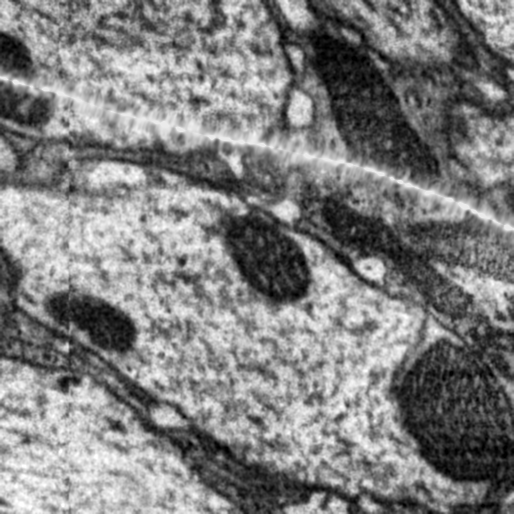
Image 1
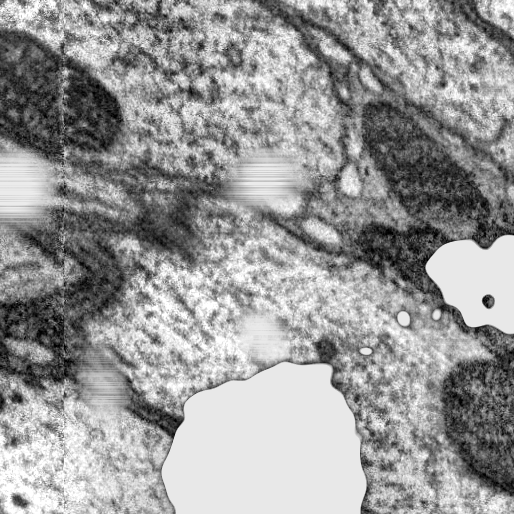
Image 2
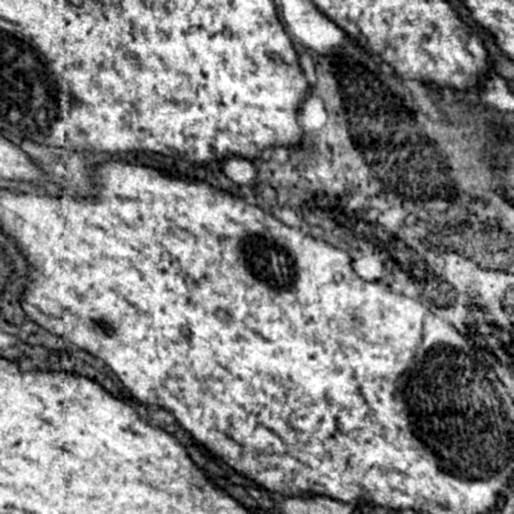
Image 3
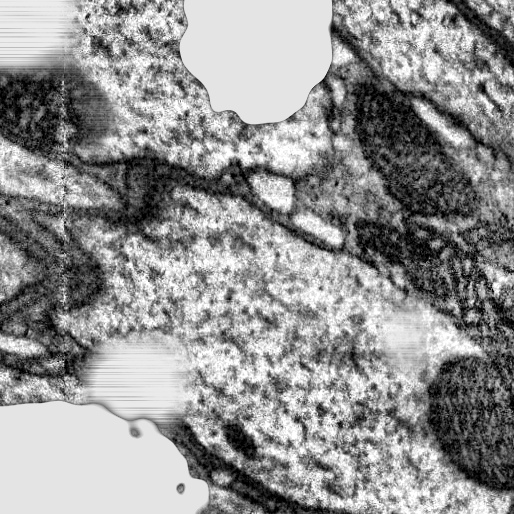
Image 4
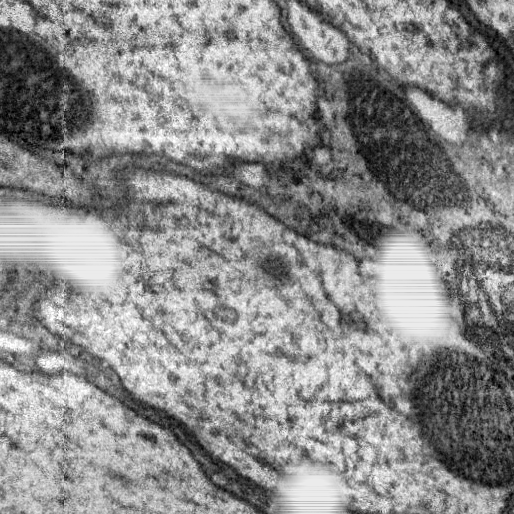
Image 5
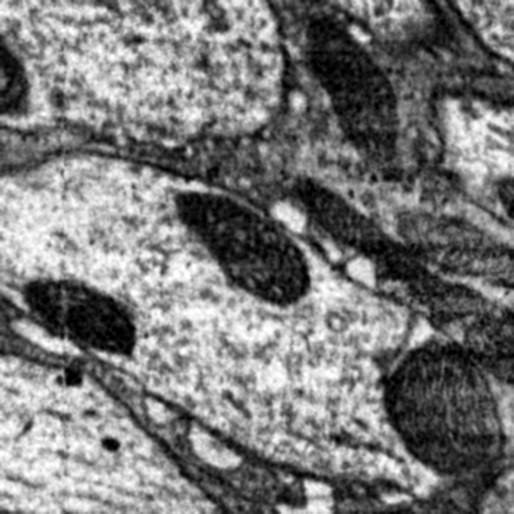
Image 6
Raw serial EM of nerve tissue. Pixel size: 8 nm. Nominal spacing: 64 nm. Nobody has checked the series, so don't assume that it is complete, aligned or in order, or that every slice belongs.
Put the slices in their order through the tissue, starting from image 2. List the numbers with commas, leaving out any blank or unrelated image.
2, 4, 5, 3, 1, 6

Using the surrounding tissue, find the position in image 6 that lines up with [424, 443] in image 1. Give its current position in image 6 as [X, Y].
[419, 441]

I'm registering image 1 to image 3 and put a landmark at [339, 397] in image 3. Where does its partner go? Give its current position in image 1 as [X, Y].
[344, 399]

